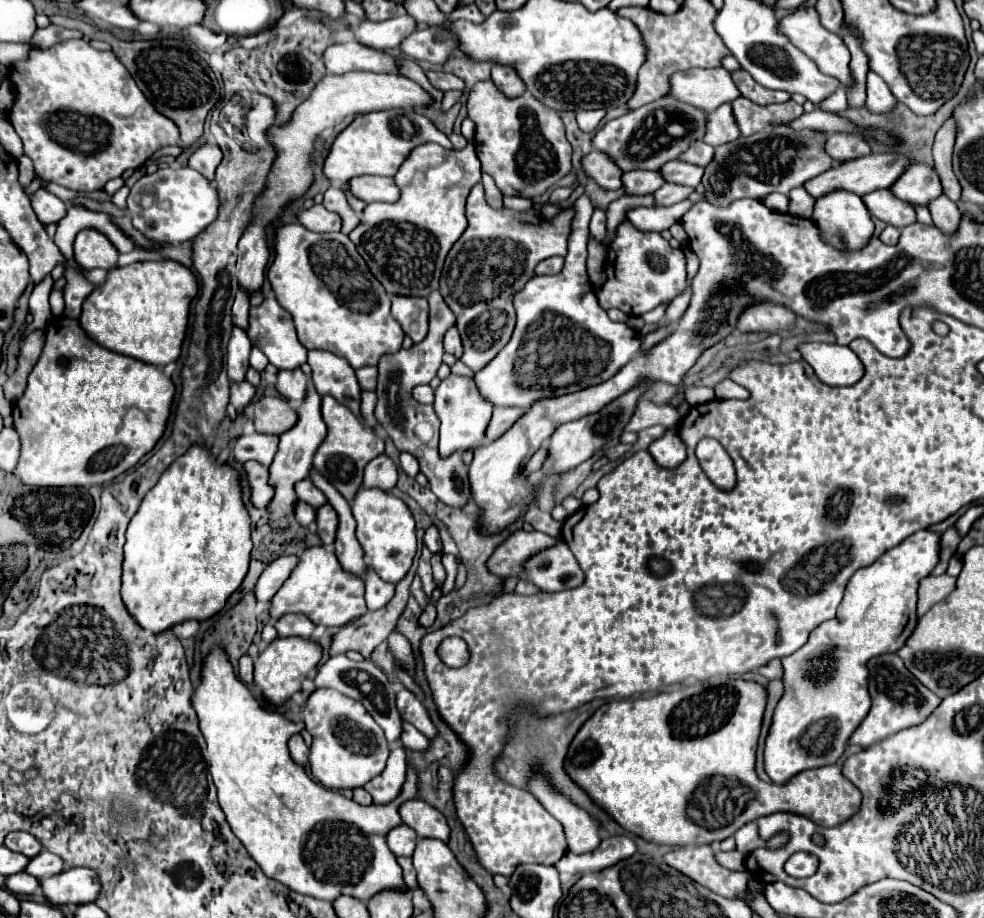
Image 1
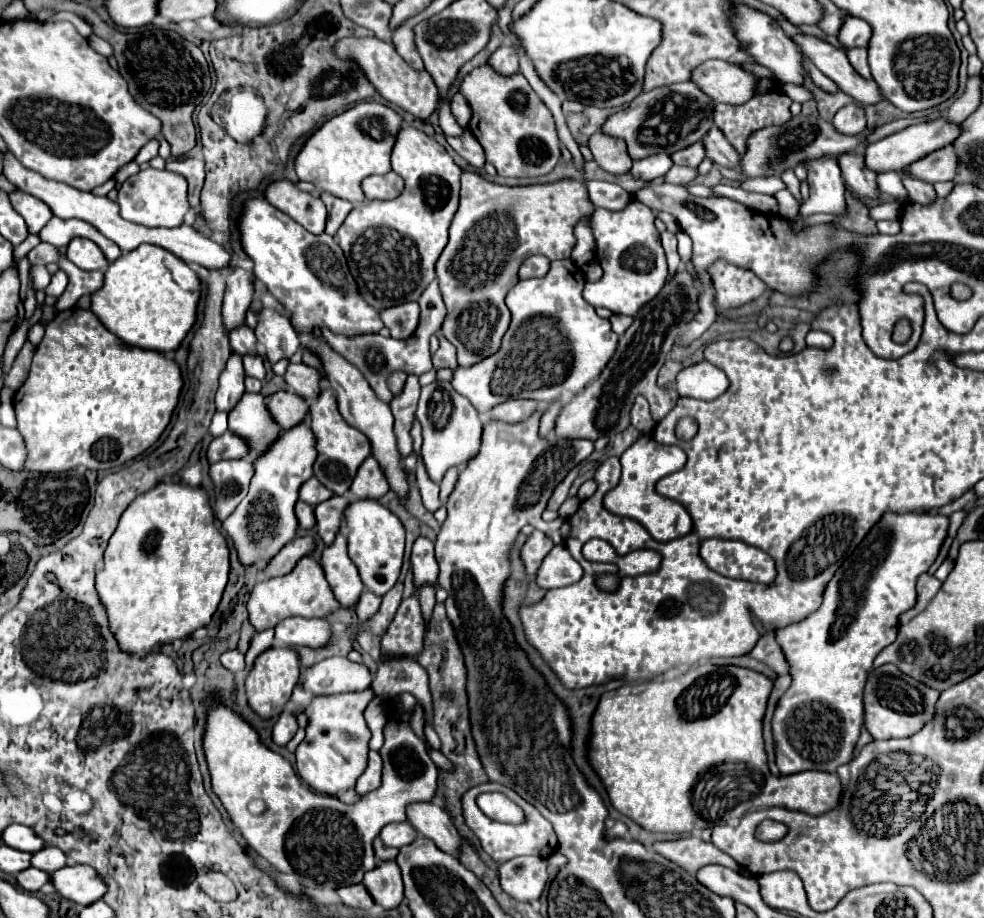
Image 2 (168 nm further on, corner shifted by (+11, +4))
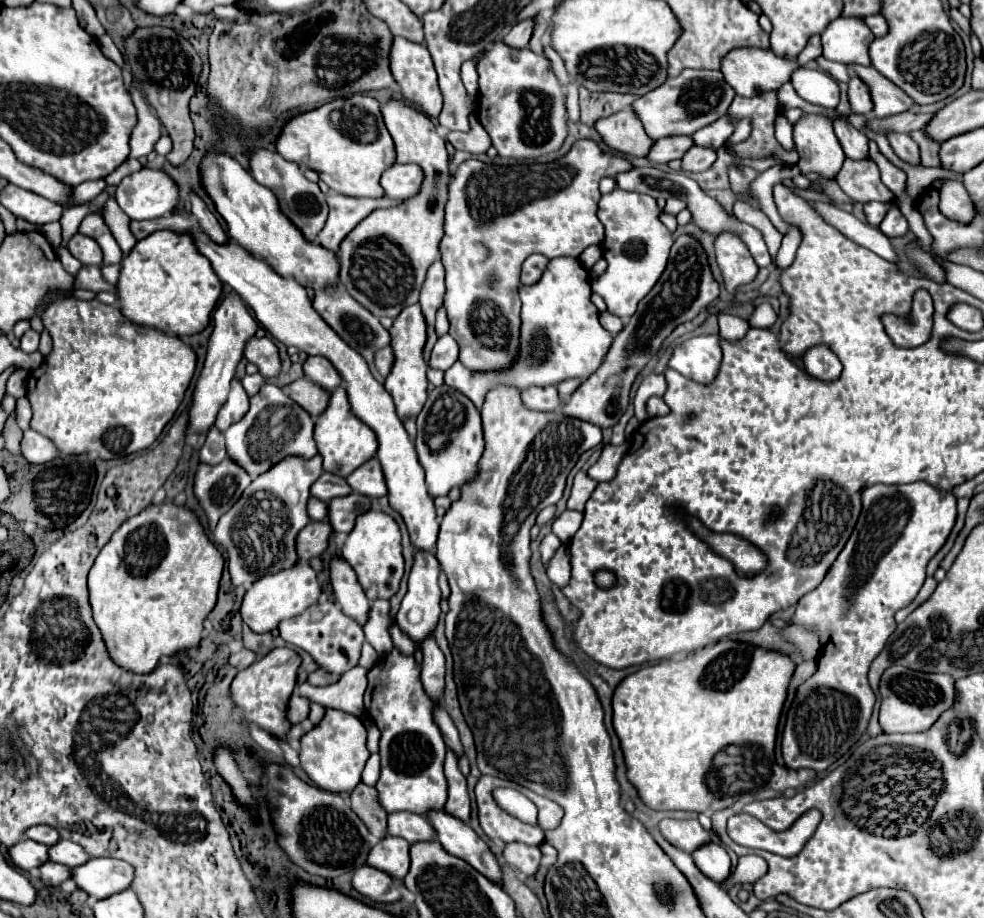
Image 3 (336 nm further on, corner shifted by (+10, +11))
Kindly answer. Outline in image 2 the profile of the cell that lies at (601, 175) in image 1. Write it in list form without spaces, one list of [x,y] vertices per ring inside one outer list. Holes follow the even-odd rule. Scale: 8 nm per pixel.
[[[596,132],[590,138],[588,148],[592,150],[592,156],[598,162],[598,166],[604,168],[606,172],[612,172],[612,174],[630,172],[632,158],[628,158],[628,150],[622,138],[610,138],[604,132]]]

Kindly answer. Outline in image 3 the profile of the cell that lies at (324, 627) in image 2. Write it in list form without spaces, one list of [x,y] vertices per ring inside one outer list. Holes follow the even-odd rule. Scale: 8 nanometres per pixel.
[[[331,601],[317,603],[315,607],[309,607],[305,613],[301,613],[293,619],[283,619],[279,623],[279,635],[287,643],[297,645],[297,647],[305,649],[307,653],[311,653],[311,657],[327,671],[341,671],[341,673],[345,673],[357,665],[361,643],[365,641],[365,635],[363,635],[363,629],[359,627],[359,623],[355,623],[351,617],[347,617],[341,611],[341,607]]]

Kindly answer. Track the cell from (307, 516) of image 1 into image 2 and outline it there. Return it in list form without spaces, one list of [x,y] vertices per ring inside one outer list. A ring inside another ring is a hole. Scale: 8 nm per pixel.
[[[298,502],[296,504],[296,516],[298,516],[298,522],[300,522],[300,528],[304,530],[310,530],[316,526],[316,518],[314,518],[314,506],[306,504],[306,502]]]

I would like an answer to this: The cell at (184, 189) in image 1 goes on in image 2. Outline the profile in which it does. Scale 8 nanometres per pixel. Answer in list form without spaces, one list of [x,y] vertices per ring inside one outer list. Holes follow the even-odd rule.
[[[146,168],[130,176],[118,190],[118,206],[124,220],[148,228],[176,228],[188,212],[188,184],[180,174]]]

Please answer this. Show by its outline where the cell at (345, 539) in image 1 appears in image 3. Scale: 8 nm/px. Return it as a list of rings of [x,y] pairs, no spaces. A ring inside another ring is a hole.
[[[337,555],[329,563],[329,577],[331,577],[335,601],[341,605],[345,615],[357,619],[359,625],[363,625],[369,611],[369,599],[365,597],[353,567],[345,563],[343,557]]]

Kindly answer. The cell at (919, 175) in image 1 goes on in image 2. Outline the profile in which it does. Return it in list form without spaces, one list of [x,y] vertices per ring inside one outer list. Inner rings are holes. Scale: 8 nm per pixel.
[[[944,146],[928,156],[924,156],[920,162],[914,162],[908,166],[908,170],[916,178],[924,178],[926,182],[946,182],[946,180],[956,180],[956,170],[958,170],[958,154],[954,146]]]

